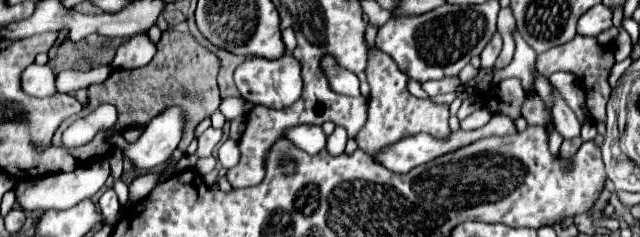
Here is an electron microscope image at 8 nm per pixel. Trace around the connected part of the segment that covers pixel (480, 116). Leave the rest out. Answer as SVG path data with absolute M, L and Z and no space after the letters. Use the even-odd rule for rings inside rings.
M477 110L477 112L473 112L471 116L467 116L467 118L461 122L461 130L475 130L475 128L479 128L479 126L485 126L489 118L491 118L489 110Z

